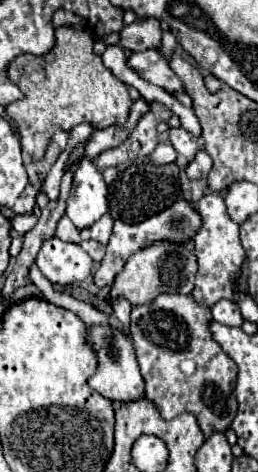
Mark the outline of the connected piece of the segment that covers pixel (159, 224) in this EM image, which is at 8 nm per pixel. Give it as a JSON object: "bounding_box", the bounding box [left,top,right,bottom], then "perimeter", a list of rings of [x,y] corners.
{"bounding_box":[94,201,202,287],"perimeter":[[[174,201],[168,209],[164,209],[162,213],[156,213],[154,217],[148,217],[142,223],[128,225],[124,221],[116,221],[110,243],[106,247],[106,257],[94,275],[94,283],[98,287],[110,285],[114,281],[114,277],[120,273],[120,269],[124,267],[124,263],[128,261],[128,257],[132,257],[132,253],[144,249],[144,245],[150,245],[152,241],[172,241],[178,245],[188,245],[194,239],[194,235],[198,233],[200,225],[202,225],[200,215],[196,213],[196,207],[190,201]]]}

